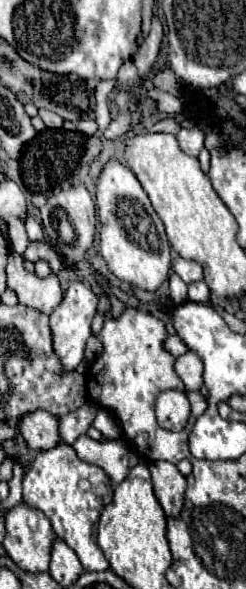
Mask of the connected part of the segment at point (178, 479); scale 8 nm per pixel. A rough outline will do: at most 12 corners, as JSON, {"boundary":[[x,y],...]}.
{"boundary":[[151,462],[153,492],[169,518],[183,508],[185,478],[171,462]]}

